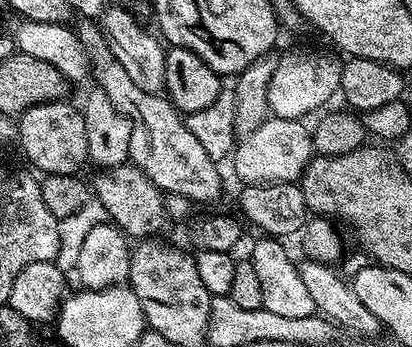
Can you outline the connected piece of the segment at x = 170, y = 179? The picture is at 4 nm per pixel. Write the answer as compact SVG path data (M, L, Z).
M85 19L81 23L77 32L88 55L92 80L97 81L98 90L107 93L111 103L132 121L129 160L133 166L145 172L148 179L166 194L183 196L193 203L209 203L215 200L221 193L218 164L188 130L182 114L168 98L144 93L135 84L123 65L114 57L104 31L94 20Z

